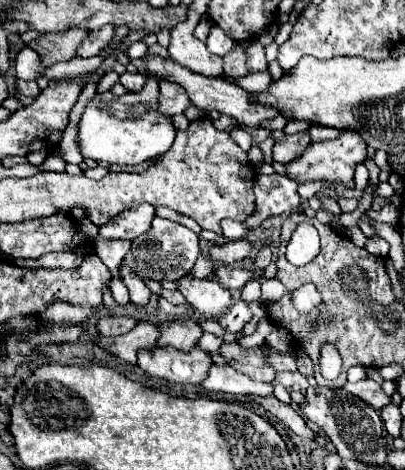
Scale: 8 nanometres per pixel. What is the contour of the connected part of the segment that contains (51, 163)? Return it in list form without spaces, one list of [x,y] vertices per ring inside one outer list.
[[[49,155],[39,168],[42,171],[64,172],[66,165],[66,162],[58,155]]]

